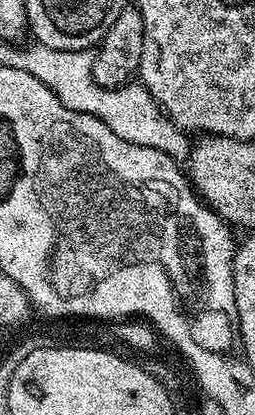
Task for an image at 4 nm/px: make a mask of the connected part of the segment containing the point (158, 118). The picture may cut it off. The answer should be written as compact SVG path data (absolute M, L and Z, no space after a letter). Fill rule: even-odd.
M129 82L123 86L101 86L98 90L90 90L90 102L86 102L86 90L78 90L78 94L74 94L74 102L70 102L68 108L96 116L102 123L107 124L116 136L128 143L136 144L138 147L156 148L157 151L172 156L177 162L189 159L192 145L191 139L188 140L189 135L171 122L141 83Z

